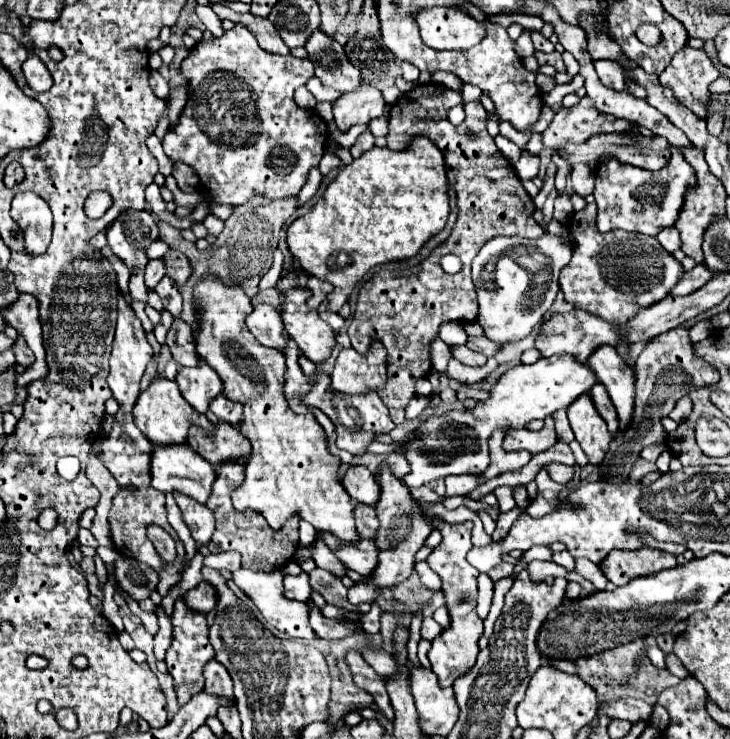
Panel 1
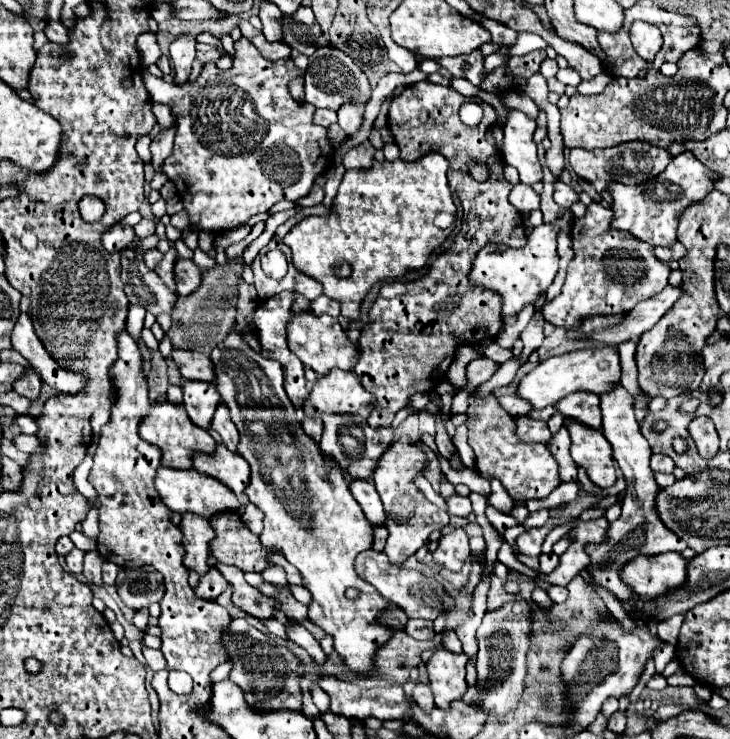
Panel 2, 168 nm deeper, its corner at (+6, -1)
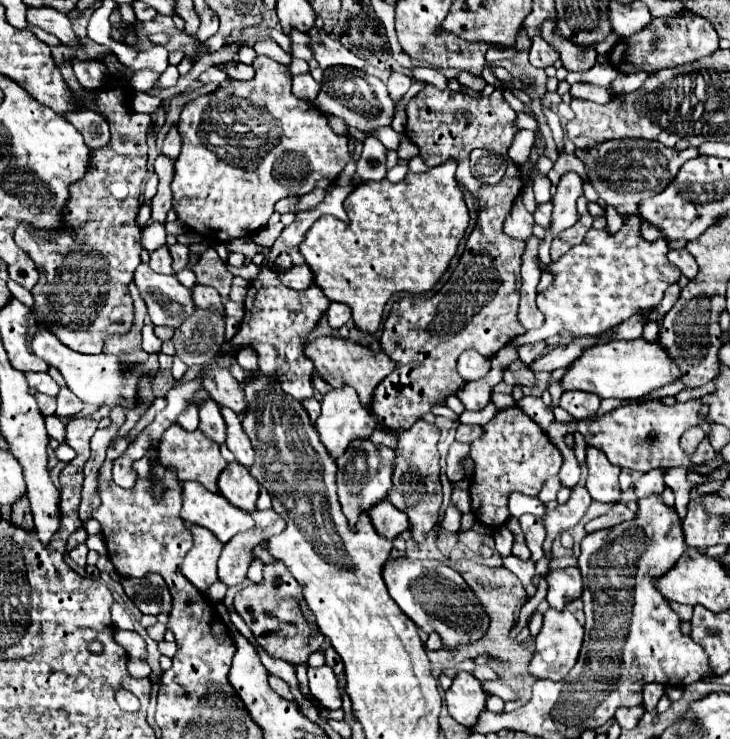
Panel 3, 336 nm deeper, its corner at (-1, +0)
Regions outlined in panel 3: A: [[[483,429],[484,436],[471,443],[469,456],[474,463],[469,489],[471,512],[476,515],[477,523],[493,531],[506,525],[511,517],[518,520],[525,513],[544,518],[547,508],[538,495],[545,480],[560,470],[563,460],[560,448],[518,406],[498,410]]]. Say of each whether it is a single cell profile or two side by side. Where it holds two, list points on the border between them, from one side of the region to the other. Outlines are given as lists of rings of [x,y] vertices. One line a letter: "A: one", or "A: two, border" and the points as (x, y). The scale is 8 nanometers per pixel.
A: two, border (537, 496), (513, 491), (508, 496), (507, 501), (508, 510), (512, 516)

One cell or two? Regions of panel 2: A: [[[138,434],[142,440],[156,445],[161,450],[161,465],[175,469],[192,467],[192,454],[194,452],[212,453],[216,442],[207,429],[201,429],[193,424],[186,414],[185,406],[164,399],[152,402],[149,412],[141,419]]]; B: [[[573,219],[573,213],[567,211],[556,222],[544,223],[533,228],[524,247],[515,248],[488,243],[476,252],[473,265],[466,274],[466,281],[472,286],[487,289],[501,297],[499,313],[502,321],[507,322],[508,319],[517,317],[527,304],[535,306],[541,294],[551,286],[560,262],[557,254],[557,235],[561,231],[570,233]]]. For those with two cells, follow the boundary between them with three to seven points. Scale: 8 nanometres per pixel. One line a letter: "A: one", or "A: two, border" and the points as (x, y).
A: one
B: one

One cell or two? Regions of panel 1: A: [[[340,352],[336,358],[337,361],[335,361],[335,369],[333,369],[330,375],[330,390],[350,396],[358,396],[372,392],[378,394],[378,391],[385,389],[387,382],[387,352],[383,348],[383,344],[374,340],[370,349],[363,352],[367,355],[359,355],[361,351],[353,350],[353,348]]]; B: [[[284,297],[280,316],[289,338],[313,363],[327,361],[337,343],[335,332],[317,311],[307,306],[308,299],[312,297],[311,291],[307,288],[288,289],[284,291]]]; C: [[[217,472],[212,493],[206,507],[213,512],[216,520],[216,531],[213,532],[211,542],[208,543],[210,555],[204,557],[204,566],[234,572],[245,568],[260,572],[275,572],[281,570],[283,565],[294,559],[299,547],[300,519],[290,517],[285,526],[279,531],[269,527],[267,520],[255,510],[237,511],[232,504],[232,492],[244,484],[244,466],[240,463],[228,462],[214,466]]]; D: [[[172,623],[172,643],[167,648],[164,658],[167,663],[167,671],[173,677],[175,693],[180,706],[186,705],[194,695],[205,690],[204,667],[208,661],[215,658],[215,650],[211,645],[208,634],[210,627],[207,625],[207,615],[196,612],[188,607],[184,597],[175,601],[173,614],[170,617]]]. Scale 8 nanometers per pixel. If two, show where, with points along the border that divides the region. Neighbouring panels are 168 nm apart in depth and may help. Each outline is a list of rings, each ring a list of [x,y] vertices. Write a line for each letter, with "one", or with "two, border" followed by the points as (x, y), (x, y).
A: one
B: one
C: two, border (211, 554), (234, 550), (240, 555), (240, 565), (242, 567)
D: one

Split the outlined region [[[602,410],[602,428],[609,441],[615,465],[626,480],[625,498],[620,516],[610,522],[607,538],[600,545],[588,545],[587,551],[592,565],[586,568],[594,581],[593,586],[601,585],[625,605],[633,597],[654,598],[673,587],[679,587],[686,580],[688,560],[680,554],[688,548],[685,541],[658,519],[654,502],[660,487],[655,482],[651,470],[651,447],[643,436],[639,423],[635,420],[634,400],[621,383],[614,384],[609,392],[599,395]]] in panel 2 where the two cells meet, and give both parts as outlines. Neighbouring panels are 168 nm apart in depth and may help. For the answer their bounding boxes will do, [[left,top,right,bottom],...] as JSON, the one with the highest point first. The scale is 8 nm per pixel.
[[586,383,688,605],[620,552,688,599]]

